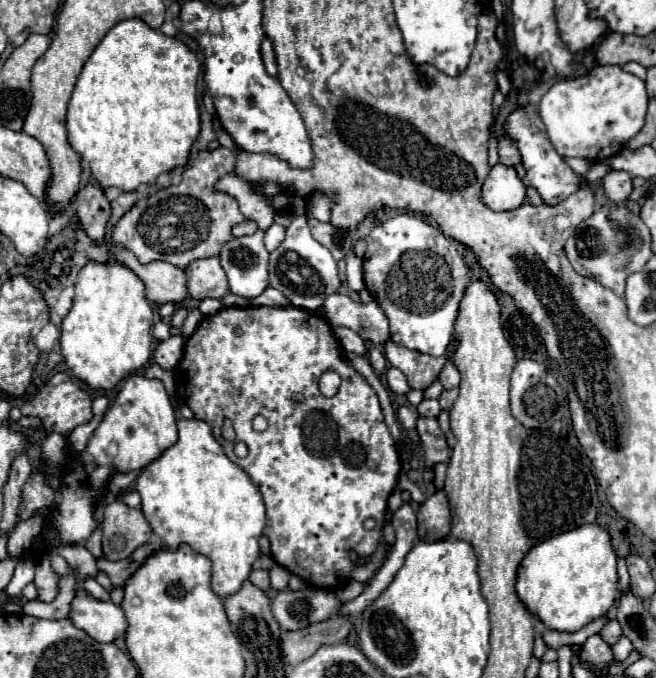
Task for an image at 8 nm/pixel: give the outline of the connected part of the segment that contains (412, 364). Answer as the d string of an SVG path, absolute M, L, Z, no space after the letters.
M392 339L384 343L384 355L392 367L400 369L406 375L406 381L412 389L422 389L422 391L428 385L432 385L432 381L438 377L446 361L444 357L432 357L432 355L424 355L422 359L422 353L396 345Z

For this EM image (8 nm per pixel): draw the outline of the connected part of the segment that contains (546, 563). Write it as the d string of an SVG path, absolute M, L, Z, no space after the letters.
M582 525L534 545L518 567L516 595L546 629L574 633L608 613L618 593L616 551L600 525Z

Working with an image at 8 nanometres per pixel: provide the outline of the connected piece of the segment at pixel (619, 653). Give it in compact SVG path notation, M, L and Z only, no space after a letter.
M620 637L614 645L612 645L612 653L614 653L614 657L618 659L618 661L624 661L630 653L632 653L632 643L628 641L628 637Z

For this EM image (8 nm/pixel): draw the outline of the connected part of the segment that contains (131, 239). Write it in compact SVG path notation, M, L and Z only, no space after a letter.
M216 147L212 151L200 151L196 155L196 159L192 161L192 165L186 167L182 181L178 185L170 185L146 199L136 201L132 205L132 209L122 215L122 219L112 229L112 245L132 251L142 265L148 265L152 261L166 261L180 269L186 269L196 259L220 255L220 247L224 247L232 239L232 229L236 225L248 221L240 213L240 205L234 197L230 197L228 193L216 191L218 179L232 173L234 169L236 169L236 155L230 149Z

